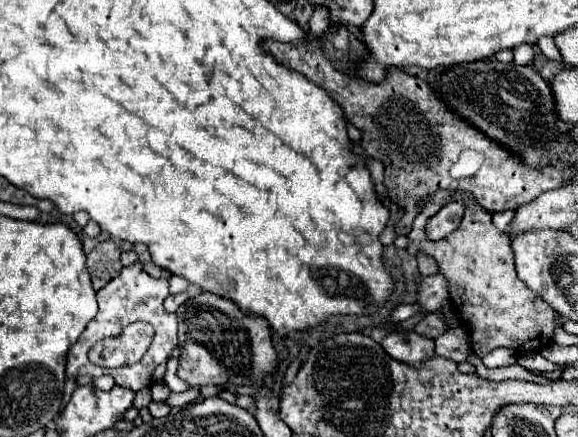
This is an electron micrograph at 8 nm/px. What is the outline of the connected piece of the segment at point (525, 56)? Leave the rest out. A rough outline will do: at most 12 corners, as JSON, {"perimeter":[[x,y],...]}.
{"perimeter":[[528,44],[514,48],[516,64],[530,64],[534,50]]}

